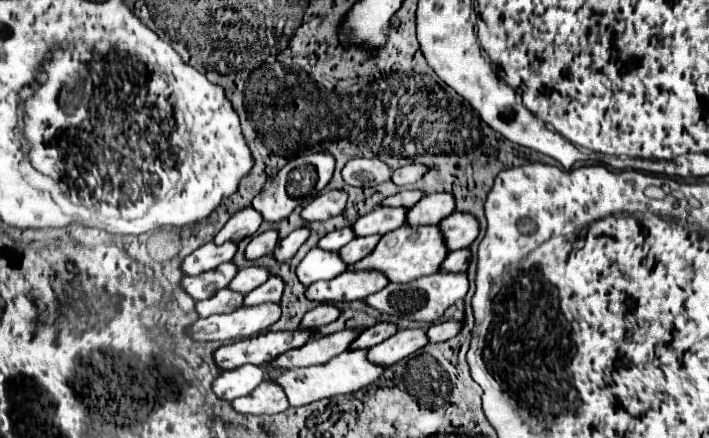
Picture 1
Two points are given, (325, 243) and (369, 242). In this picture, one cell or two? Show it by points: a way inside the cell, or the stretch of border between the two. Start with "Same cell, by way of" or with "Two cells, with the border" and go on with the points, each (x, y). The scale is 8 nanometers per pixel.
Two cells, with the border (339, 252), (339, 249), (342, 249), (345, 245), (347, 245), (347, 243), (349, 243), (349, 241), (353, 241), (353, 239), (356, 236)

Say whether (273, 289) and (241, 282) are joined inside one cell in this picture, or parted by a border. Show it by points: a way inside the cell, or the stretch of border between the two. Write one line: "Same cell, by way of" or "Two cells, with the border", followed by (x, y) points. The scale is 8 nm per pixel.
Two cells, with the border (245, 294), (266, 283), (269, 277), (272, 276)

